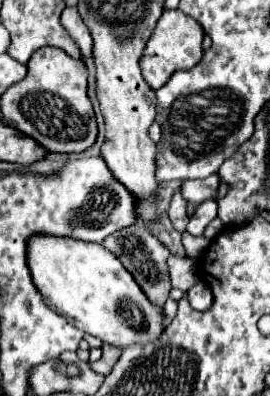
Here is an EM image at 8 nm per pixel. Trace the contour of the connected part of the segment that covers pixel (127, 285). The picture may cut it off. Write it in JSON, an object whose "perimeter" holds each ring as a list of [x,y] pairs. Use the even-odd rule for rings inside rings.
{"perimeter":[[[35,236],[27,248],[27,262],[31,270],[31,278],[41,292],[43,300],[53,306],[59,314],[63,314],[75,328],[85,334],[99,338],[103,344],[117,346],[121,350],[129,348],[131,344],[149,344],[163,334],[165,316],[163,308],[153,304],[133,276],[123,268],[123,264],[107,252],[101,244],[81,242],[81,240],[65,240],[65,238],[51,238],[51,236]]]}

